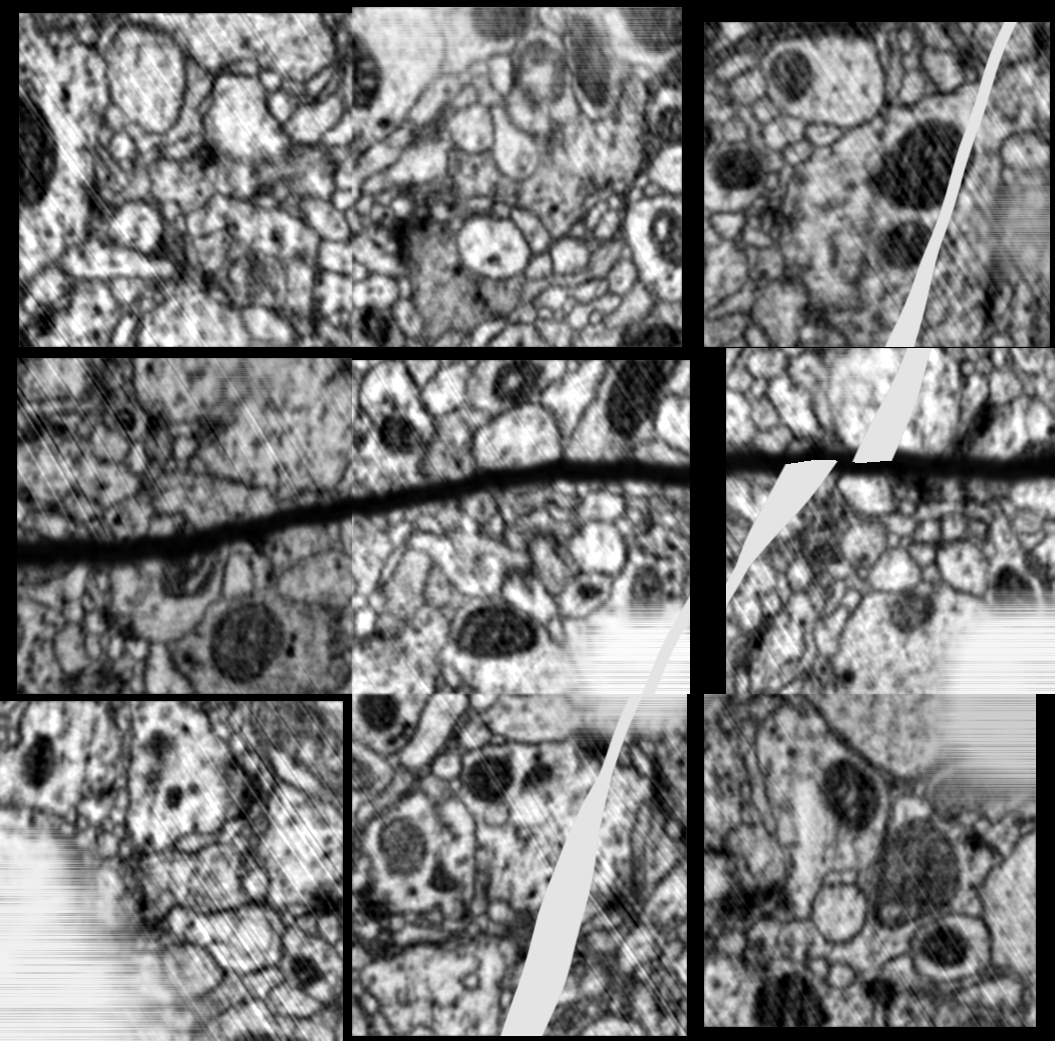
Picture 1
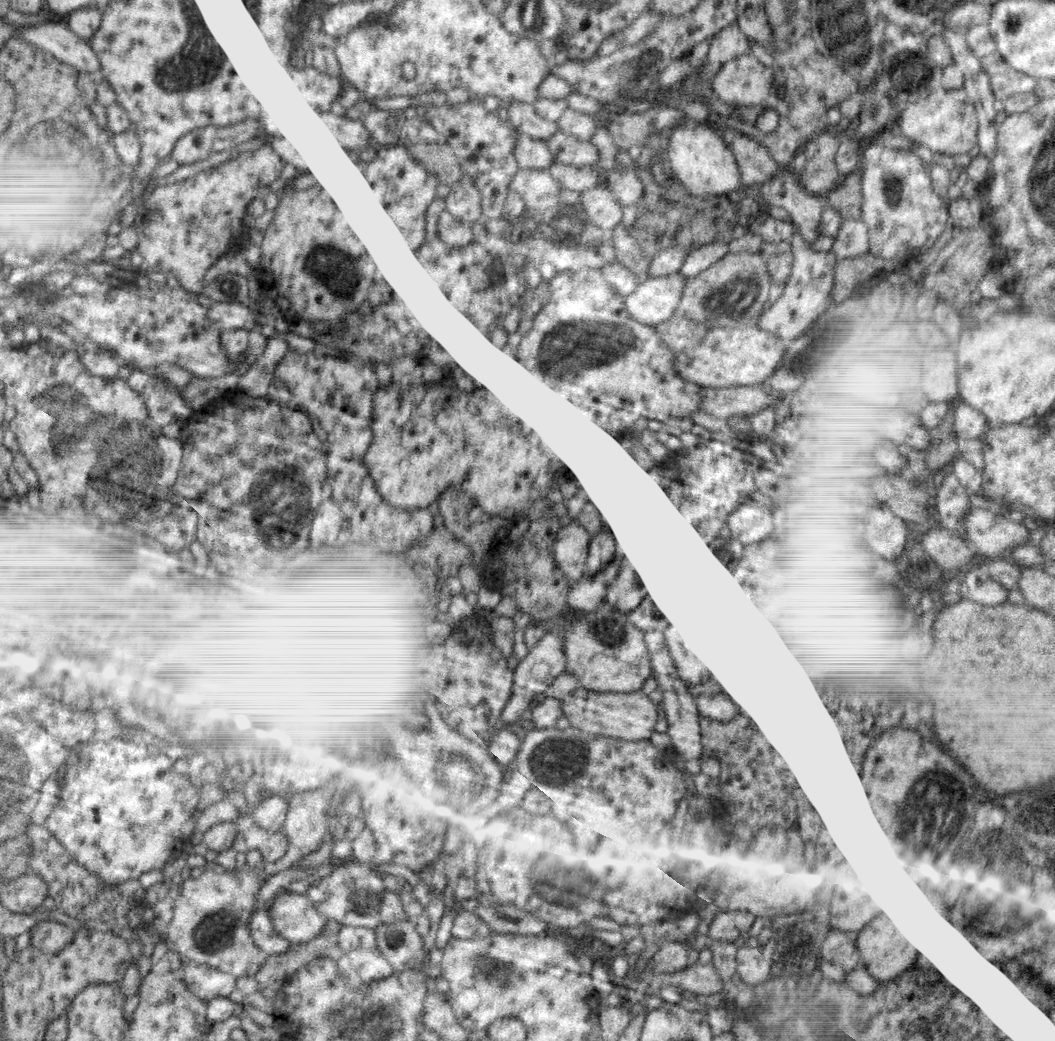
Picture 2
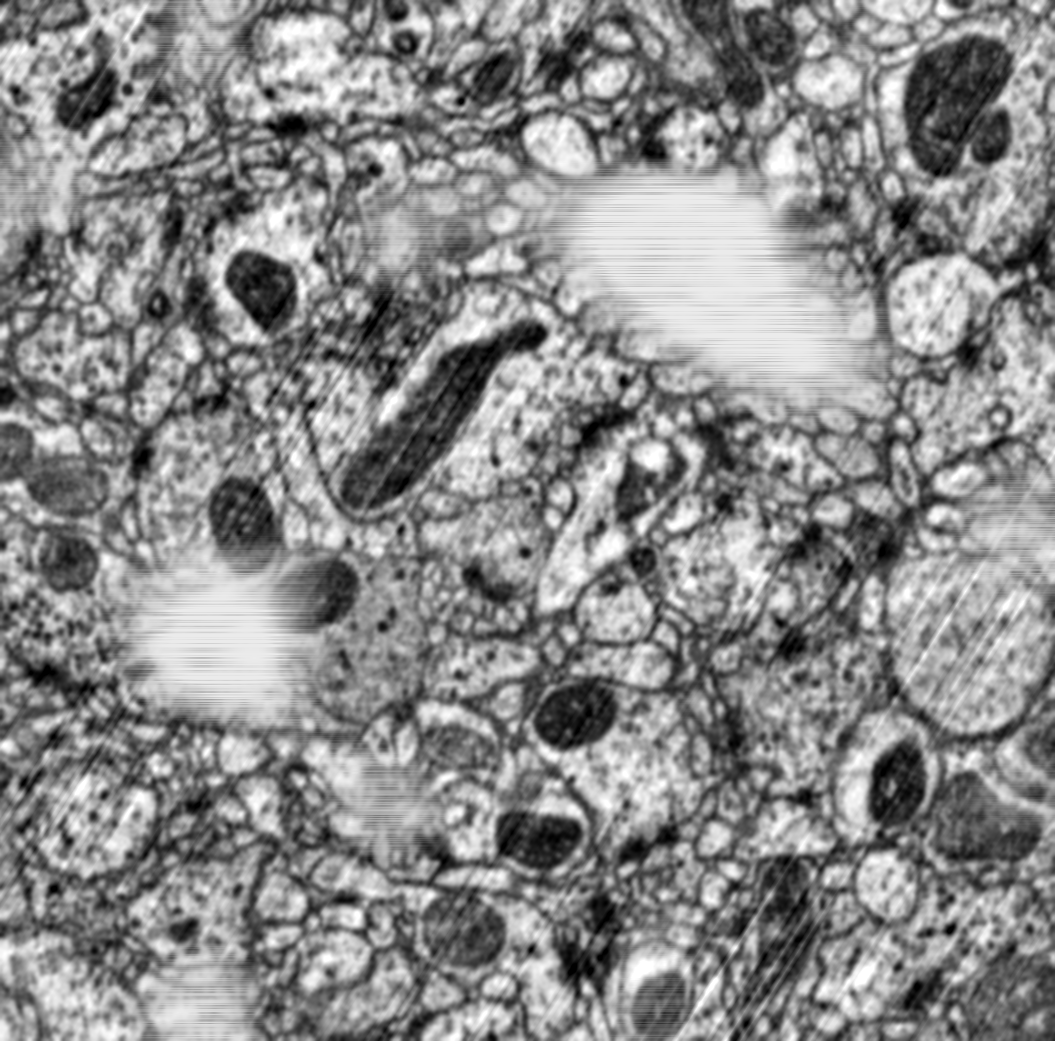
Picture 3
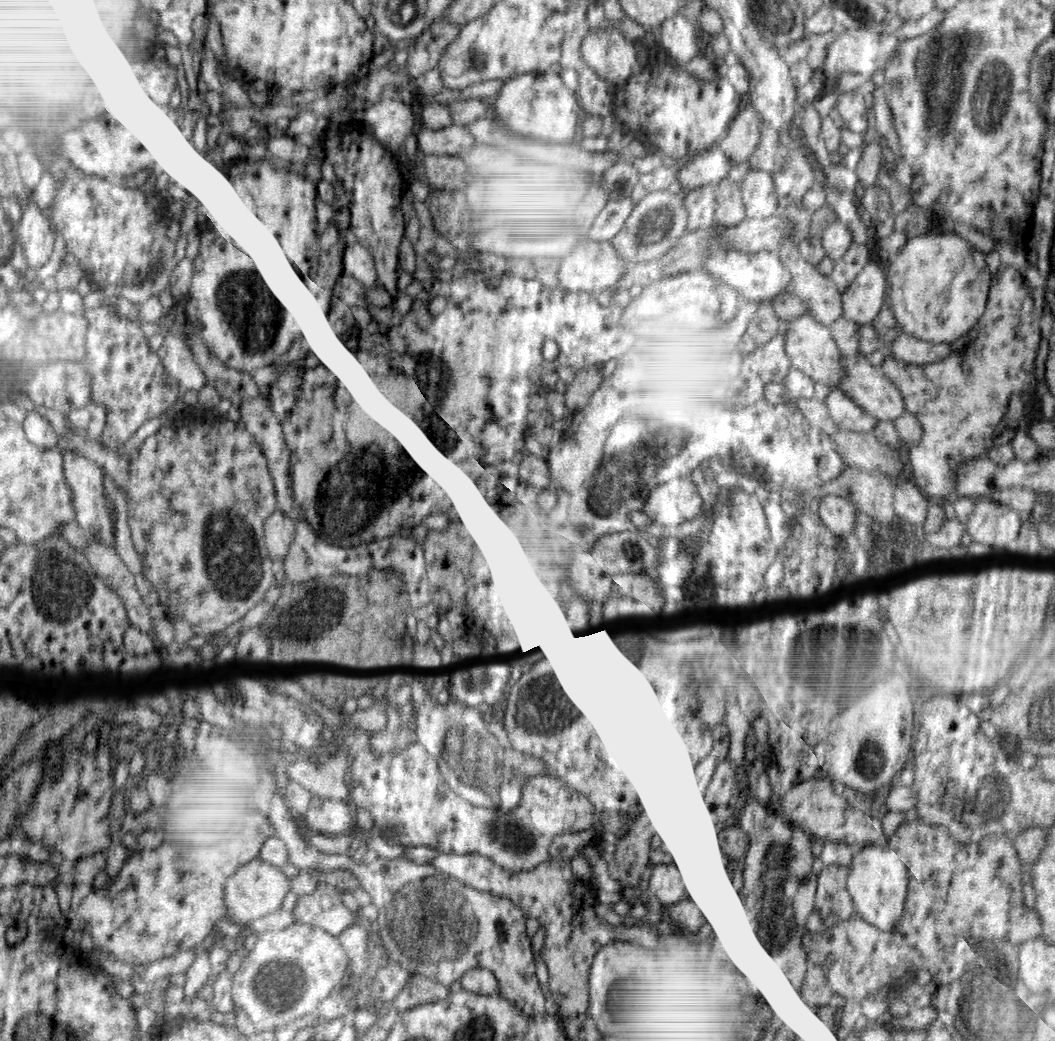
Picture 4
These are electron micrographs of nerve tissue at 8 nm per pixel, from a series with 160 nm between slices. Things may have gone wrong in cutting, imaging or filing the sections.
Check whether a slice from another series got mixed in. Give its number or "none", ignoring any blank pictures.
none

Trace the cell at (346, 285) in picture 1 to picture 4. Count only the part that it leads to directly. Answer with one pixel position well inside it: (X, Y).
(442, 172)

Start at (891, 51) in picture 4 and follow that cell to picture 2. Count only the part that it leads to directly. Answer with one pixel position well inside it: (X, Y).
(946, 121)

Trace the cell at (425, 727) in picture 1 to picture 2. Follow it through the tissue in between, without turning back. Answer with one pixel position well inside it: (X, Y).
(533, 676)

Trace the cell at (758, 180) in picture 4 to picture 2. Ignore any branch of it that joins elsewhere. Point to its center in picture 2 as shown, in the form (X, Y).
(852, 239)

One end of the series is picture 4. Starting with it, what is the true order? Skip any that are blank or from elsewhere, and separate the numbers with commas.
4, 3, 2, 1

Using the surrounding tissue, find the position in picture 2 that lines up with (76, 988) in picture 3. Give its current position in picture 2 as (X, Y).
(100, 977)

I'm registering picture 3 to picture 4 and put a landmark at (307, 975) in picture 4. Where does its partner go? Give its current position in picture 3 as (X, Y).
(345, 981)

